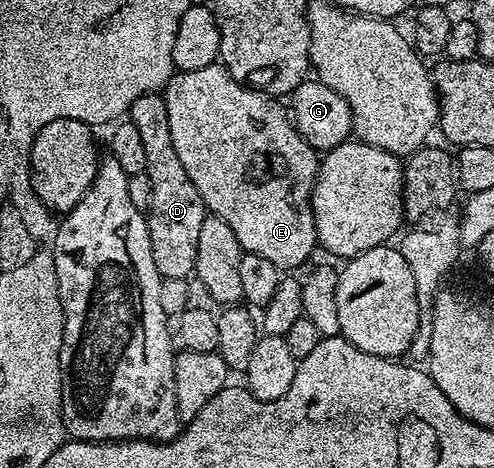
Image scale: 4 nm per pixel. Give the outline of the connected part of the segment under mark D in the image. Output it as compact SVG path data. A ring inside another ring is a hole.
M161 94L136 97L128 112L128 121L136 125L144 144L144 161L148 181L152 181L152 205L145 212L148 237L152 241L152 261L163 279L186 279L193 272L196 245L200 241L200 225L206 220L207 209L202 204L192 177L184 173L176 149L172 149L172 133L168 133L166 101Z

